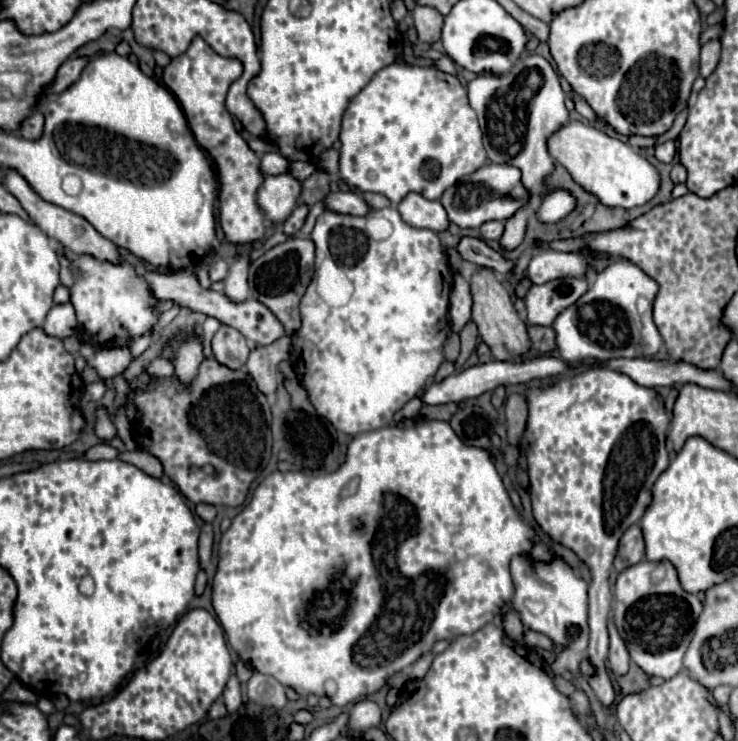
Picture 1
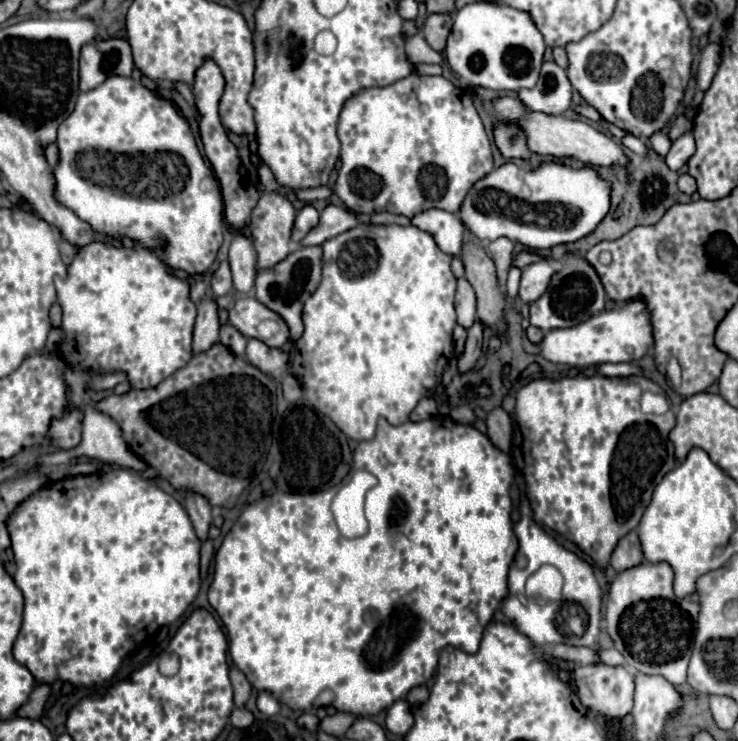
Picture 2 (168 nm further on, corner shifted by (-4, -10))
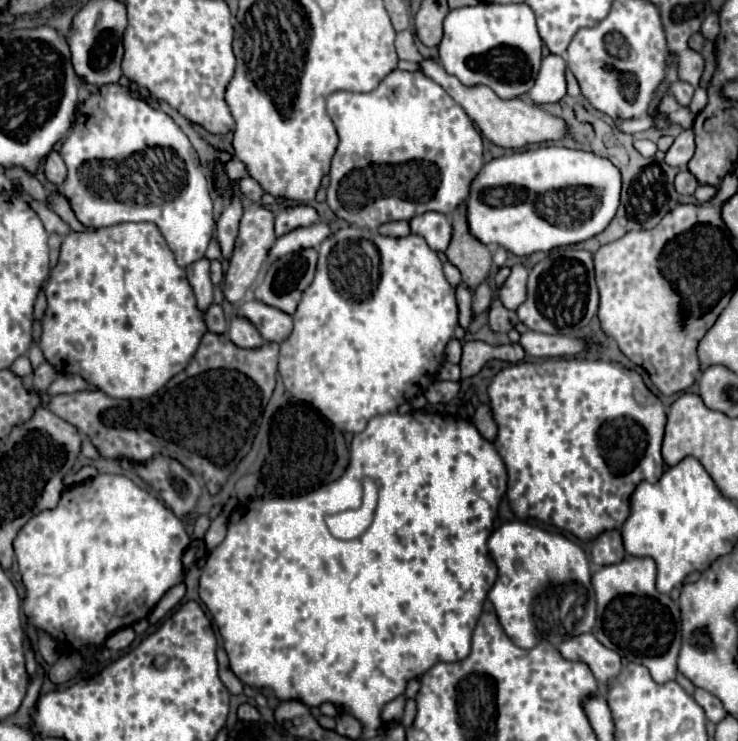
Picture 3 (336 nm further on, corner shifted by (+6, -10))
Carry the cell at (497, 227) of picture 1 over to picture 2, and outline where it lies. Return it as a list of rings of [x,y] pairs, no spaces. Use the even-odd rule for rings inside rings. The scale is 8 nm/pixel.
[[[494,239],[490,241],[488,245],[488,251],[492,255],[492,261],[496,263],[496,271],[498,271],[498,283],[502,289],[506,289],[506,275],[508,275],[508,269],[512,265],[512,249],[514,249],[514,243],[510,239]]]

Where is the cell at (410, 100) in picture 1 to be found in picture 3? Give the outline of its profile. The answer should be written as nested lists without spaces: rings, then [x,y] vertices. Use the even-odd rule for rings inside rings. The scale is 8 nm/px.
[[[394,69],[386,75],[374,91],[352,93],[336,91],[326,101],[328,117],[332,119],[340,145],[332,159],[330,169],[330,187],[328,187],[328,205],[344,221],[368,227],[376,231],[382,223],[388,221],[410,221],[414,215],[426,211],[452,213],[470,191],[472,179],[478,175],[482,161],[482,135],[466,115],[466,111],[454,103],[454,99],[430,77],[420,71],[400,71]],[[376,165],[384,165],[386,183],[376,189]]]

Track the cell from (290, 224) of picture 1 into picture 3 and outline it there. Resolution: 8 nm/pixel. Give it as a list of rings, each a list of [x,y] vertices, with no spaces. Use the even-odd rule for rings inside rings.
[[[296,205],[296,207],[288,207],[288,209],[282,209],[278,215],[276,215],[276,235],[284,235],[292,229],[298,229],[298,227],[308,227],[308,225],[314,225],[318,221],[318,211],[310,205]]]

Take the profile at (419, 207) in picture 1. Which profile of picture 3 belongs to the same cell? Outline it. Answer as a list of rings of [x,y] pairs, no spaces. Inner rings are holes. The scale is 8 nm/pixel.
[[[428,211],[428,213],[416,215],[410,221],[410,227],[412,227],[412,233],[422,235],[426,239],[430,249],[446,251],[450,237],[452,237],[452,225],[446,215],[436,213],[436,211]]]

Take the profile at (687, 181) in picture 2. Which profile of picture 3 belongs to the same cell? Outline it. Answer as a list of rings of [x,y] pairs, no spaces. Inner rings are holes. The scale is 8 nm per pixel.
[[[684,167],[678,171],[674,185],[676,185],[676,191],[680,195],[694,195],[694,191],[698,187],[698,179],[694,179],[694,175]]]

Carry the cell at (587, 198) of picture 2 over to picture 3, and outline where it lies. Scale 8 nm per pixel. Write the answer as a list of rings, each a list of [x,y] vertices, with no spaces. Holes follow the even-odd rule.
[[[558,145],[534,147],[492,159],[472,181],[468,197],[470,233],[486,245],[500,245],[506,251],[524,257],[536,251],[550,251],[562,245],[574,245],[602,233],[614,219],[622,191],[622,175],[606,157],[588,151],[566,149]]]

